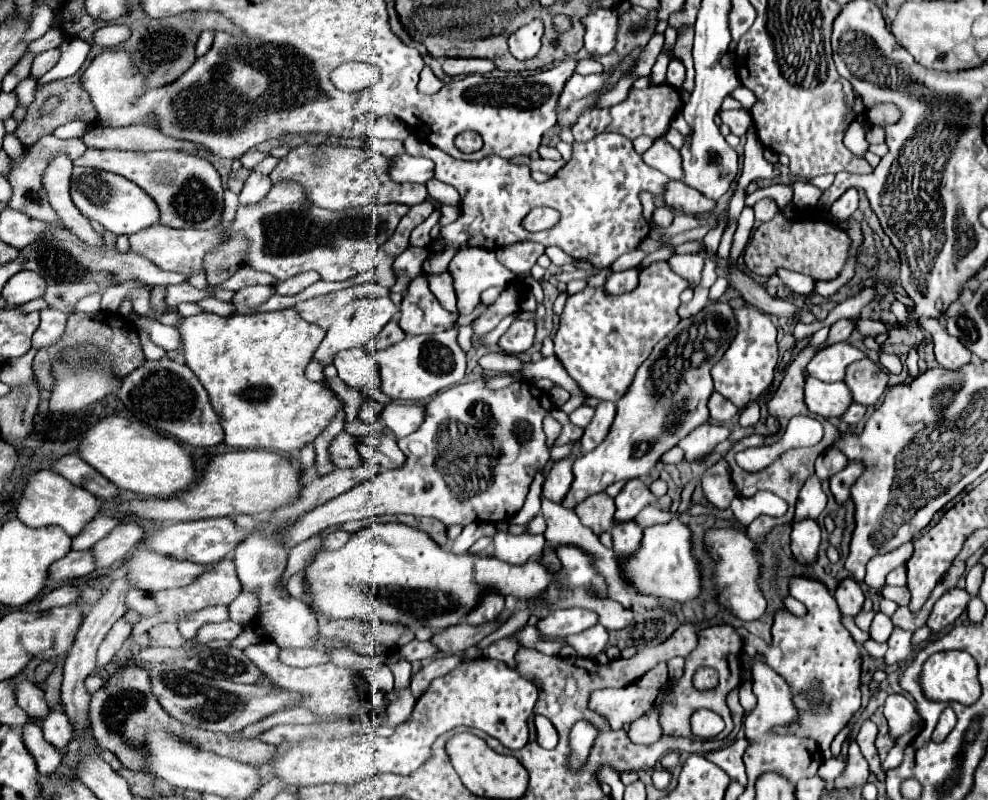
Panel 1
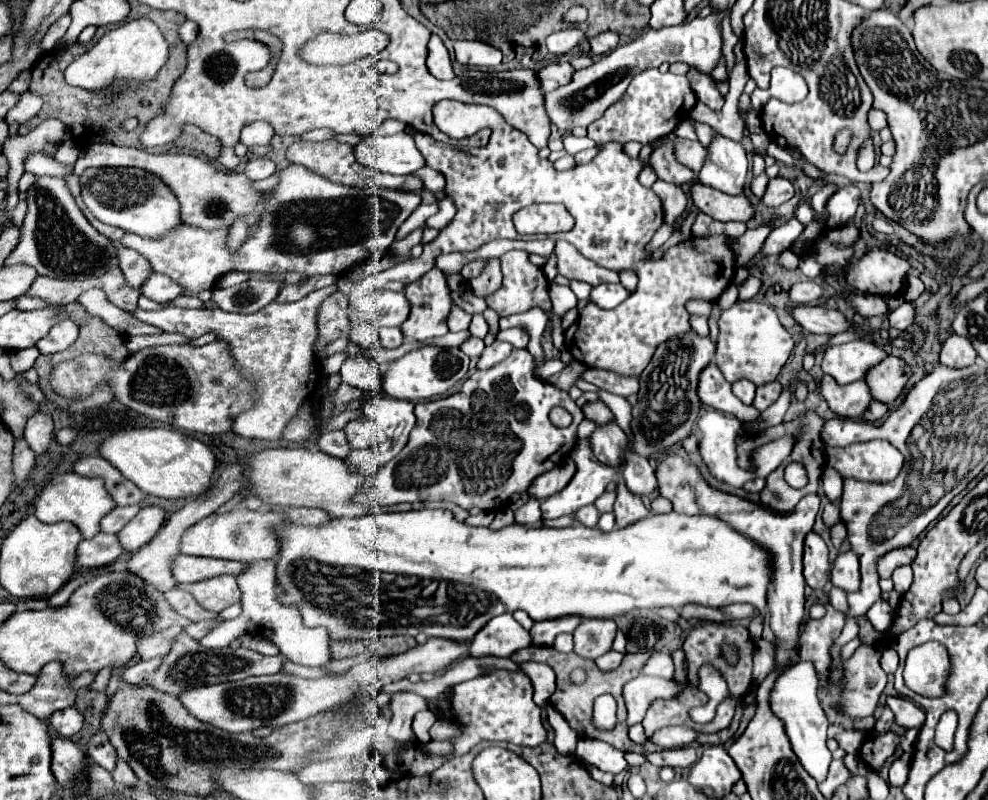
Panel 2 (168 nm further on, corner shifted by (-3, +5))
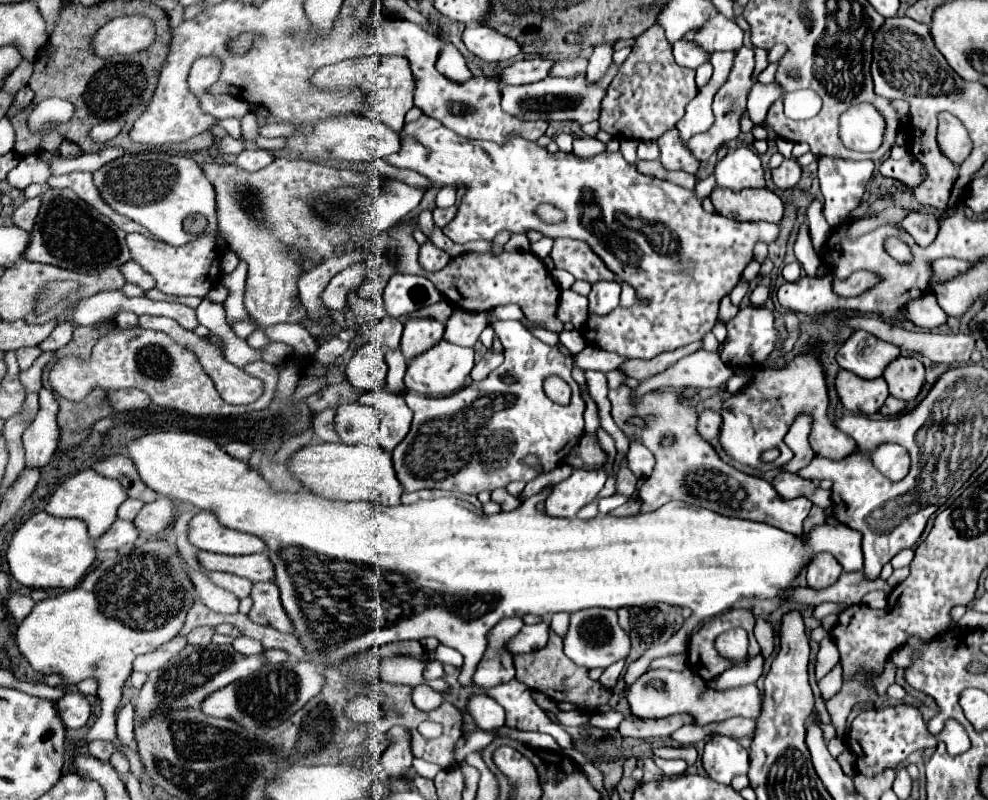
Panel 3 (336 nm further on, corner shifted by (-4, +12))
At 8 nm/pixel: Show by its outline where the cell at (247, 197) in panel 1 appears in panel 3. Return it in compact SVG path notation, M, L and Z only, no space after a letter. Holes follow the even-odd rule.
M243 150L235 158L235 166L243 168L243 170L249 170L249 172L261 170L261 168L269 166L271 162L273 162L273 156L267 150Z

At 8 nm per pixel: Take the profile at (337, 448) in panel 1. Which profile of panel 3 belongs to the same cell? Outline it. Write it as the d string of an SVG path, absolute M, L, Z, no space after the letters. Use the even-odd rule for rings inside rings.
M327 408L319 414L313 416L313 430L315 430L315 436L323 442L337 442L337 436L335 436L335 426L333 426L333 416L335 416L335 410L333 408Z

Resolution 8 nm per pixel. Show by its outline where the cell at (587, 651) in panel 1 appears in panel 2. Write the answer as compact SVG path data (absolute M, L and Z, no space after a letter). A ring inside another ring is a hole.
M588 617L574 631L574 651L580 657L596 659L610 651L616 635L616 623L612 619Z

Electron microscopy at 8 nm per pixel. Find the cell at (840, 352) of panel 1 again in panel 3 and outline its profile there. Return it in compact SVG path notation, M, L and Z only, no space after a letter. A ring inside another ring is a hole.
M857 330L847 344L839 350L837 362L841 368L861 376L861 378L879 378L883 370L901 356L901 350L885 340Z

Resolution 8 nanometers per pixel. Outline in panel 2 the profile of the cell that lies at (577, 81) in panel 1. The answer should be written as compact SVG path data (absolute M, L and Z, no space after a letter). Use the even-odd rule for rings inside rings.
M554 61L538 69L538 79L542 83L544 93L550 93L566 85L566 81L570 81L572 75L574 75L574 67L568 61Z

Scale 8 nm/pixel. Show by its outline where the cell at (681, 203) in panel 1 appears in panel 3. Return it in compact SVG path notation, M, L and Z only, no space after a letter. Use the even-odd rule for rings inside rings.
M717 186L711 192L711 200L719 214L733 220L751 220L751 222L763 220L763 222L779 224L785 212L783 200L775 192L765 188L733 192Z

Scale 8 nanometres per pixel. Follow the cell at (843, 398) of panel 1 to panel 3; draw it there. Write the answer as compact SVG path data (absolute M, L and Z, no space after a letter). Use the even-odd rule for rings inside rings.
M839 370L837 392L843 406L855 414L877 414L889 396L883 378L863 380L849 370Z

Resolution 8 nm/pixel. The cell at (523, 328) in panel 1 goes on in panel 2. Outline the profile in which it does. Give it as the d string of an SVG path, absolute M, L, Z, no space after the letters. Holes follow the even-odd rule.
M496 339L490 347L484 349L484 353L482 353L480 361L478 361L478 369L488 369L488 367L504 361L504 359L512 353L512 349L514 349L514 347L512 347L510 343Z

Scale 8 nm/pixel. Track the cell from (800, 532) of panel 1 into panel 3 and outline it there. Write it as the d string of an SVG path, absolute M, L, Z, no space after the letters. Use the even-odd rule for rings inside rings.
M817 554L807 568L807 584L813 590L829 588L839 580L841 572L843 568L831 554Z

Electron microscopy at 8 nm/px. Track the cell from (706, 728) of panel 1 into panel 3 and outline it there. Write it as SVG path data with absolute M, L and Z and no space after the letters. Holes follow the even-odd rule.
M689 668L683 672L671 672L671 670L649 670L643 674L627 692L627 701L631 714L637 718L667 718L671 714L691 714L695 718L695 724L711 724L711 722L721 722L733 716L743 716L743 718L757 718L761 710L763 696L755 684L745 686L743 692L737 688L727 690L711 690L707 688L705 680L693 674ZM649 680L661 680L663 688L653 688Z

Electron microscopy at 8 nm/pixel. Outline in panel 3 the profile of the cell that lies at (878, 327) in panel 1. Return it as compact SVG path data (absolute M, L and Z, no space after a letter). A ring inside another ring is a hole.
M931 294L917 298L915 302L909 302L907 314L909 320L919 328L939 328L947 322L947 314L937 306L935 296Z

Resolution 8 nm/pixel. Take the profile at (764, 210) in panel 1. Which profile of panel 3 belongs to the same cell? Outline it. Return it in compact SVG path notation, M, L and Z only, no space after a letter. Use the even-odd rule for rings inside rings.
M785 158L783 164L773 170L773 182L783 190L793 188L799 180L801 180L801 164L795 158Z

